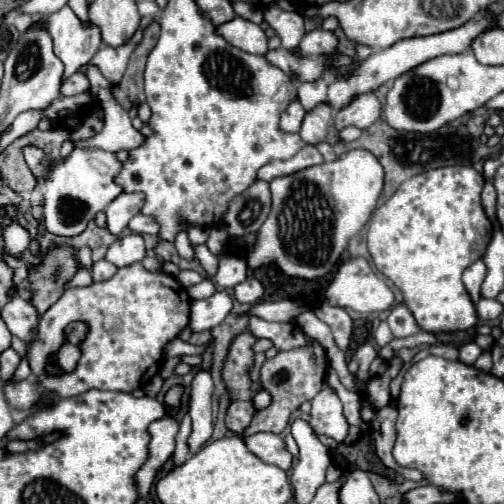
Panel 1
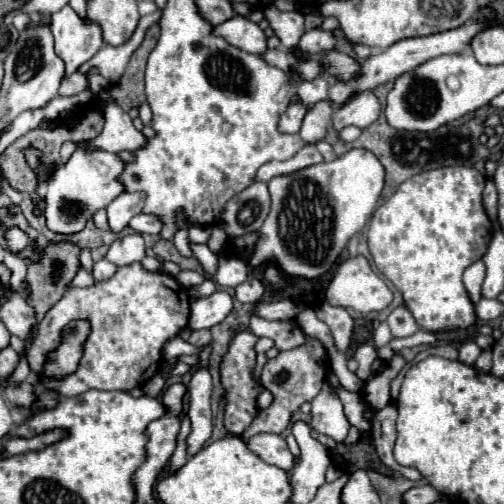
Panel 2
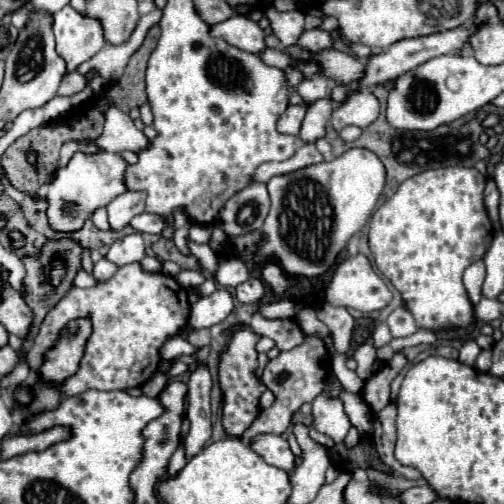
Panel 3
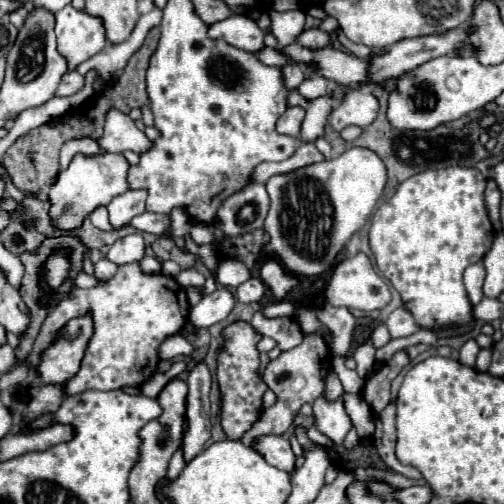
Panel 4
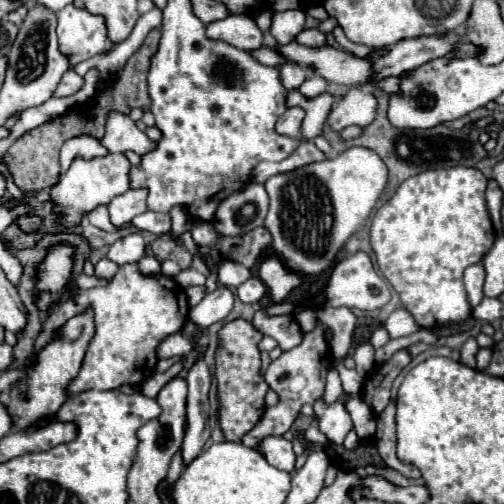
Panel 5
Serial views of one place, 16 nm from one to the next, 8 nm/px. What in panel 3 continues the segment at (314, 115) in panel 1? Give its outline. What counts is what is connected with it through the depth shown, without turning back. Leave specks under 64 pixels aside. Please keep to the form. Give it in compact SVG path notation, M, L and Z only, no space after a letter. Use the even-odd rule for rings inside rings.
M294 92L290 96L290 104L304 104L304 108L306 108L306 118L304 118L304 124L302 124L300 138L304 142L316 142L318 138L322 138L326 124L328 124L328 118L330 118L332 108L334 108L332 100L328 100L328 96L326 96L326 98L312 102L312 104L306 104L302 100L302 96L298 92Z

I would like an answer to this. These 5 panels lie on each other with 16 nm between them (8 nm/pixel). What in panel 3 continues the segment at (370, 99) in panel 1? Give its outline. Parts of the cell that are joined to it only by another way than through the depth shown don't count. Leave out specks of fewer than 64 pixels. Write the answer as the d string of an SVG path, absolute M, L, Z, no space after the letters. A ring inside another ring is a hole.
M370 90L352 92L352 96L348 96L348 100L344 100L344 104L334 110L334 114L330 116L330 124L338 132L350 124L366 128L376 120L378 108L378 100Z

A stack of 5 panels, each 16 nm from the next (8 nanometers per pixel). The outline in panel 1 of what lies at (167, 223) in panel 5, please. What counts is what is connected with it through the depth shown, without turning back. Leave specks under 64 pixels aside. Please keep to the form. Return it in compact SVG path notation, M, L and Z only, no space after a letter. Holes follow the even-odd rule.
M144 214L134 216L128 226L132 228L132 232L138 232L138 234L158 234L158 230L160 230L160 224L156 224L156 220L152 220L152 216L144 216Z

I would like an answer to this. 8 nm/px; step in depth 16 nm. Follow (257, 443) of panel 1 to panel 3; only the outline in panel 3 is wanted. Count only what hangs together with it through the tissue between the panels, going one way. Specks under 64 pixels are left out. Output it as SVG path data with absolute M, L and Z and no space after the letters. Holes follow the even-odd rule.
M264 434L256 436L250 444L254 452L258 452L268 464L290 472L294 468L294 454L286 442L286 438L276 436L276 434Z

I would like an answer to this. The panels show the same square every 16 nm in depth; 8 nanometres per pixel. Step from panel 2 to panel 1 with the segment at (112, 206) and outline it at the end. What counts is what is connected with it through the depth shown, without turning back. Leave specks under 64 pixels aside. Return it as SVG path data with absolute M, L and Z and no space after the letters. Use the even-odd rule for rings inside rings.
M122 192L118 198L114 198L106 206L106 216L108 216L108 230L112 234L120 234L132 216L140 214L140 208L144 206L144 196L140 192Z

